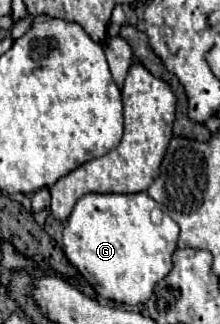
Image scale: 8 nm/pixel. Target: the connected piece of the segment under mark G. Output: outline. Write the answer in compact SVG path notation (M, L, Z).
M90 193L76 201L74 211L64 225L64 251L70 263L84 275L84 279L94 287L98 295L124 305L140 305L152 295L156 283L170 273L178 231L180 231L178 225L162 211L154 199L150 199L148 193L134 195Z

